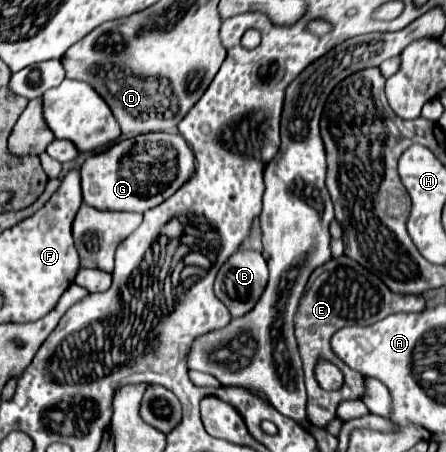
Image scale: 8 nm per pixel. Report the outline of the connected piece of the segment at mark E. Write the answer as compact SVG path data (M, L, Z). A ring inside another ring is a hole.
M339 256L339 258L331 258L329 262L325 262L323 266L319 266L311 278L309 284L305 288L305 294L301 298L301 306L299 312L295 316L295 336L299 342L299 352L303 358L303 370L305 370L305 386L307 386L307 418L313 426L317 428L327 428L327 424L335 418L335 410L339 406L339 402L343 400L357 400L363 394L363 376L355 370L351 370L341 358L337 358L331 350L331 336L341 330L343 326L369 326L375 324L383 318L387 318L389 314L395 312L421 312L425 308L425 300L421 294L413 294L413 296L399 296L395 292L391 292L383 280L379 280L379 276L375 276L373 272L369 272L367 268L363 268L361 264L357 264L355 260L347 258L347 256ZM319 358L327 358L329 362L333 362L335 366L339 366L339 370L345 374L345 384L341 386L341 390L335 392L325 392L317 386L315 382L315 362Z

